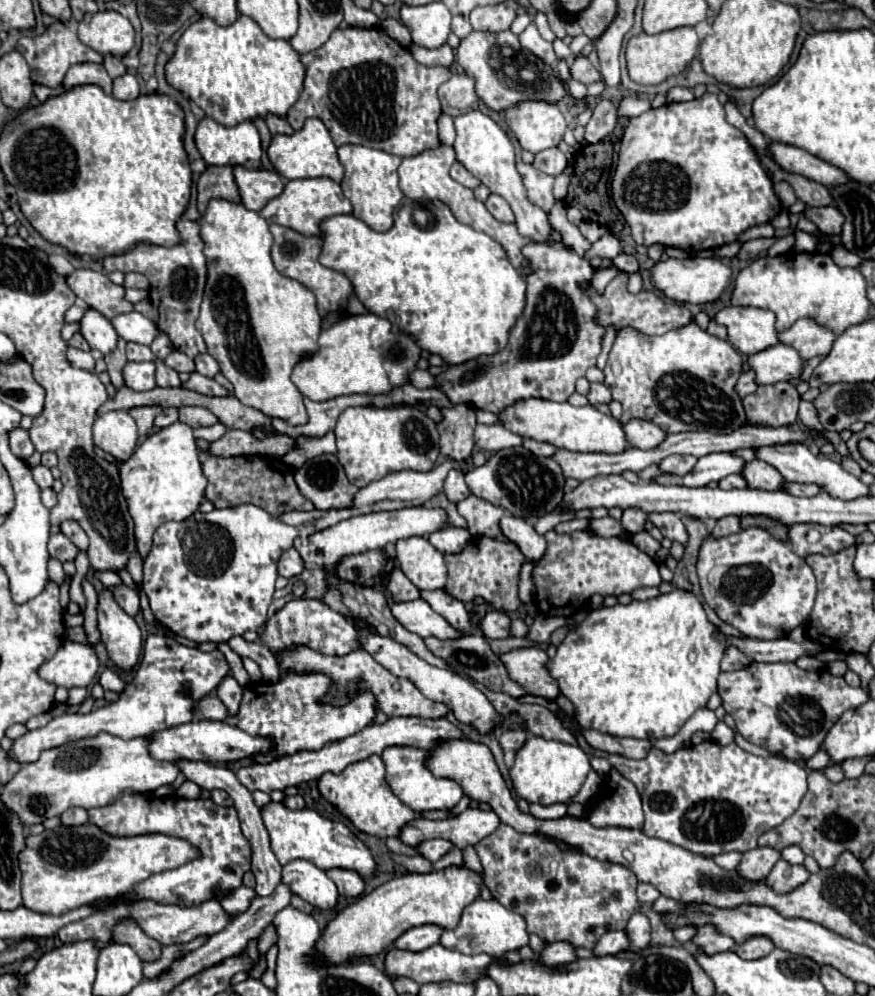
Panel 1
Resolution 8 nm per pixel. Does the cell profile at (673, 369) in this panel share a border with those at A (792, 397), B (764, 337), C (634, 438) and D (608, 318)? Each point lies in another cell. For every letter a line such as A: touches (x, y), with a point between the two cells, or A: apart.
A: touches (744, 411)
B: touches (736, 348)
C: touches (648, 421)
D: touches (654, 334)

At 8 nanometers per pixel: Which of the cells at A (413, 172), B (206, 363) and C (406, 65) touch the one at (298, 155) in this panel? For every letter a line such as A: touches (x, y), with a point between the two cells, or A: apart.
A: apart
B: apart
C: touches (322, 123)

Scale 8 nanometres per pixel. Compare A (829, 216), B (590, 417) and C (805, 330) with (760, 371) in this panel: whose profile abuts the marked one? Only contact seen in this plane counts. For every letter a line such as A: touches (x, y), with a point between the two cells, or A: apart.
A: apart
B: apart
C: touches (794, 348)

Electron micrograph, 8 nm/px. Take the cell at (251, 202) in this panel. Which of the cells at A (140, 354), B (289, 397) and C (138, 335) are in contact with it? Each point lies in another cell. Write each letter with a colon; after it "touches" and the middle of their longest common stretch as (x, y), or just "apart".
A: apart
B: touches (248, 208)
C: apart

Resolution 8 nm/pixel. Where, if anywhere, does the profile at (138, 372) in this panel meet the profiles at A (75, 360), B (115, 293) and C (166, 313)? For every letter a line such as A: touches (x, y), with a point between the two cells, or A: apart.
A: apart
B: apart
C: apart

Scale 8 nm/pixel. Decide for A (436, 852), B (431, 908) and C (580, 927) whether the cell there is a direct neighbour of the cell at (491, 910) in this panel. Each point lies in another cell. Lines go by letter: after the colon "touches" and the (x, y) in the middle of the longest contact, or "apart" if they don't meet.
A: apart
B: touches (462, 914)
C: touches (515, 912)

